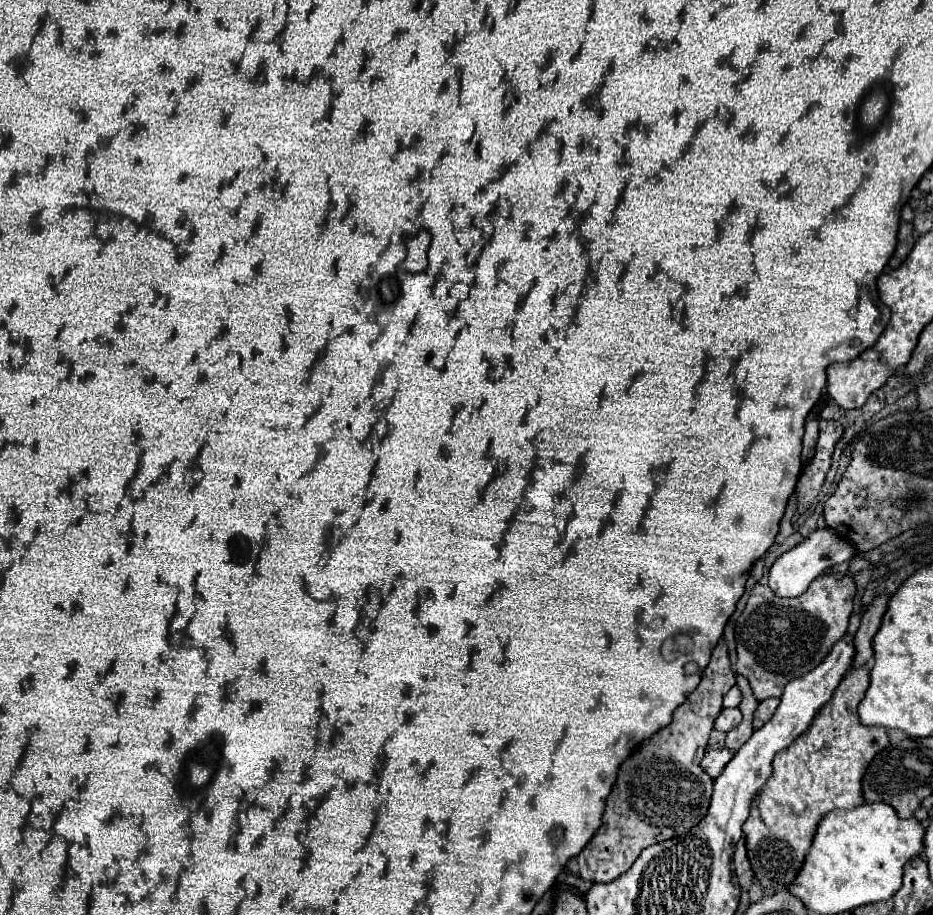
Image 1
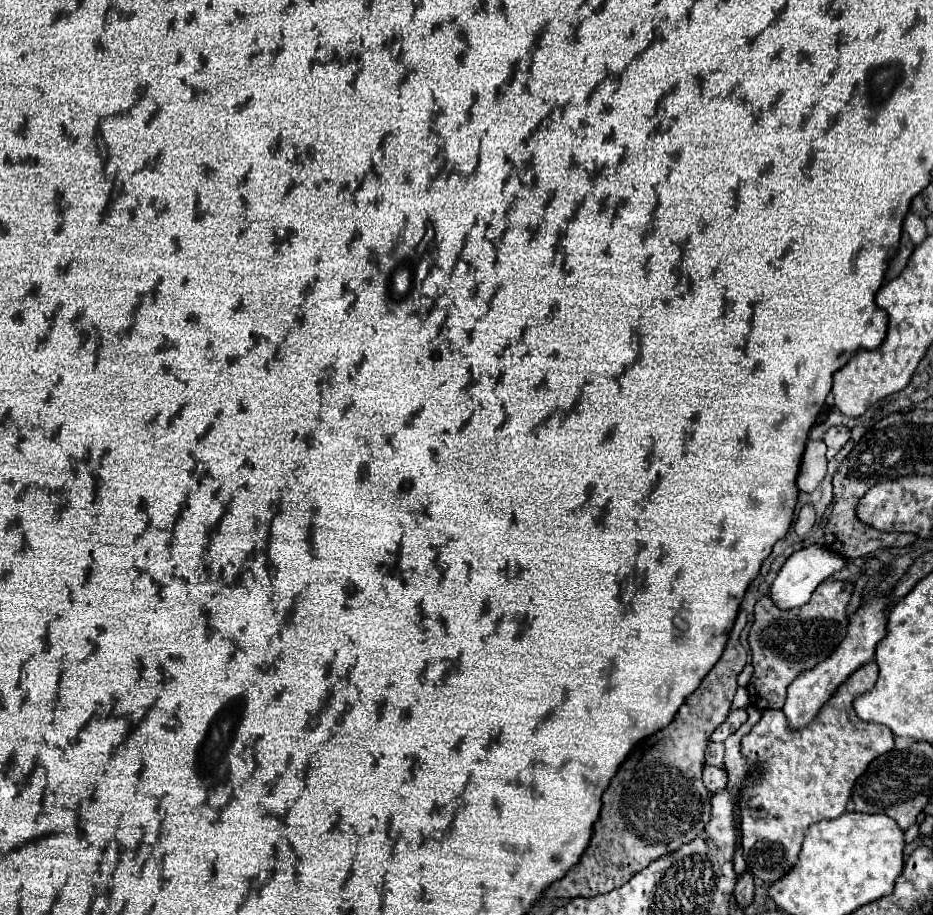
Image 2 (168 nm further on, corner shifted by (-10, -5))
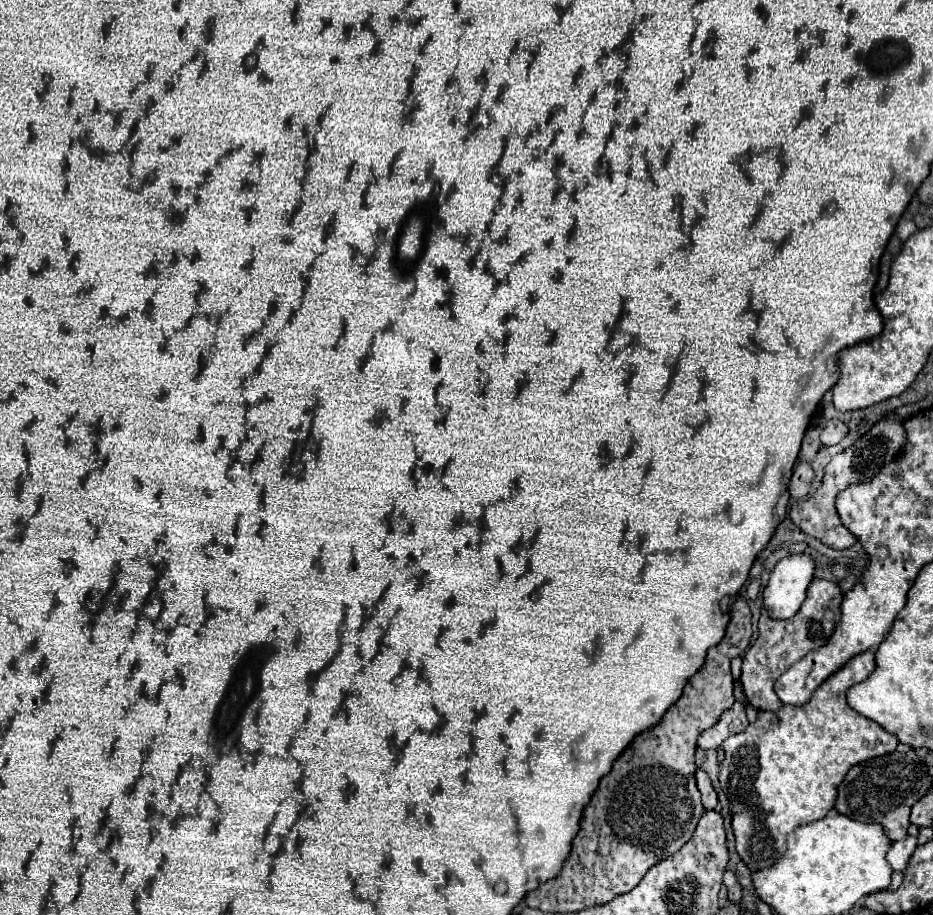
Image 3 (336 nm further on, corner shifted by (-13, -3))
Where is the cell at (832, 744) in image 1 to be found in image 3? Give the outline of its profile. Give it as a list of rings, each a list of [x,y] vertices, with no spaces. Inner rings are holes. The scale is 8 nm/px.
[[[874,650],[862,652],[852,658],[840,672],[830,676],[804,706],[784,706],[776,712],[758,712],[758,720],[748,724],[740,734],[734,734],[724,740],[726,758],[720,768],[720,782],[730,798],[732,810],[732,830],[736,836],[736,852],[748,864],[752,872],[770,868],[784,856],[788,834],[802,826],[824,818],[836,804],[838,786],[848,774],[848,770],[876,754],[888,754],[896,748],[898,738],[878,722],[864,718],[854,712],[846,702],[846,692],[852,684],[866,680],[876,668]]]

